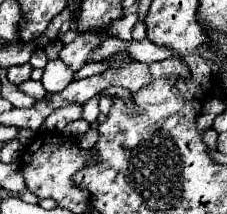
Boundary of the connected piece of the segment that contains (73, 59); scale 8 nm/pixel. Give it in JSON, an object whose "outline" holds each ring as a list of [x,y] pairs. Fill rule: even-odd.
{"outline":[[[82,33],[72,43],[64,45],[64,49],[60,51],[60,59],[72,71],[78,71],[78,69],[82,69],[86,65],[86,57],[92,55],[100,45],[102,45],[102,37],[90,35],[90,33]]]}

